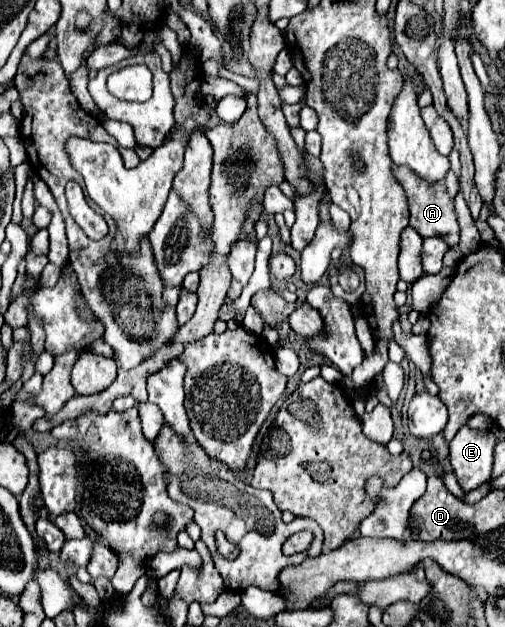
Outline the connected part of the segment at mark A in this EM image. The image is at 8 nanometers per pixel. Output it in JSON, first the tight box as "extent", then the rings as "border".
{"extent":[393,167,459,247],"border":[[[393,167],[395,177],[399,179],[399,183],[405,187],[407,193],[407,201],[409,201],[409,225],[413,229],[417,229],[417,233],[421,237],[443,237],[447,239],[447,243],[453,247],[459,243],[459,223],[457,223],[457,213],[453,207],[453,199],[447,193],[443,183],[429,183],[425,179],[421,179],[415,171],[411,171],[409,167]]]}

